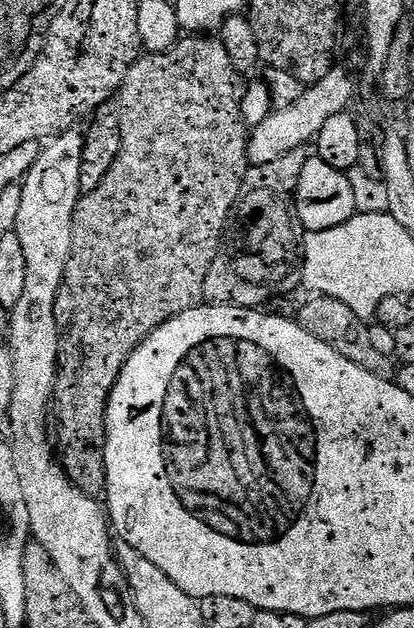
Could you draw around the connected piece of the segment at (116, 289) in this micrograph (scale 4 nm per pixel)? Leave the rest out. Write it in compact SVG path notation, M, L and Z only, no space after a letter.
M185 35L169 50L140 54L139 59L130 67L117 93L121 113L121 149L117 153L117 161L113 161L109 173L105 173L97 189L80 194L79 204L73 217L73 245L69 253L65 282L77 296L77 317L73 317L73 325L62 332L59 341L59 368L55 378L53 400L53 435L57 440L59 461L67 471L67 476L85 492L102 492L107 482L107 471L103 467L107 444L107 402L111 400L111 390L125 361L135 352L135 346L146 335L151 335L174 315L188 311L190 307L198 307L204 302L203 290L205 277L209 277L209 265L213 265L219 246L223 243L233 208L239 201L239 190L249 170L247 143L251 139L251 132L241 113L241 101L244 100L246 84L244 74L236 69L218 36Z

